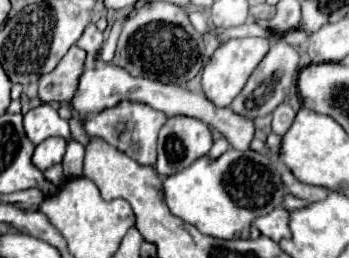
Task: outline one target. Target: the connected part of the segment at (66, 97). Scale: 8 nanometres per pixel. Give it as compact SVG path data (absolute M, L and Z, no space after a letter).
M73 45L53 72L41 76L39 98L43 102L71 104L84 69L85 57L85 52L77 45Z

